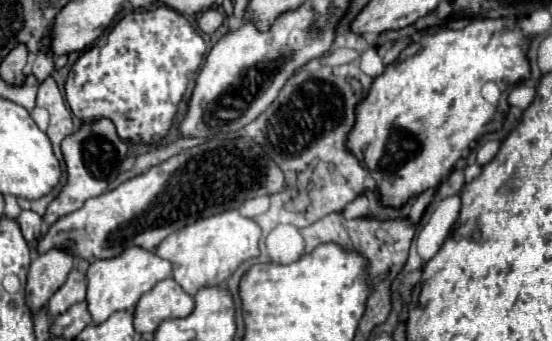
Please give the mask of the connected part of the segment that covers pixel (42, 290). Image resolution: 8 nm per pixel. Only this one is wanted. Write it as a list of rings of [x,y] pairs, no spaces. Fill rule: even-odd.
[[[50,250],[32,260],[26,282],[26,302],[32,314],[46,308],[50,296],[64,284],[74,258],[64,250]]]

